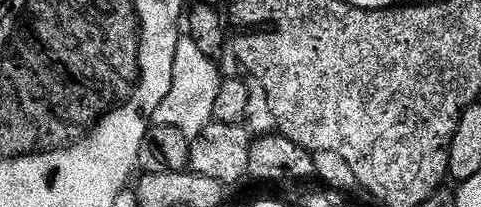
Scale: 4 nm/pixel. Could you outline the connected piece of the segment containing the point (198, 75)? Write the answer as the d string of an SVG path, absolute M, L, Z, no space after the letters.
M179 39L177 54L173 54L173 86L169 86L169 94L165 94L165 98L157 106L154 123L169 126L188 138L201 134L201 130L205 130L205 126L209 126L215 119L213 101L217 98L220 83L218 63L205 58L205 54L201 54L201 50L191 39Z

